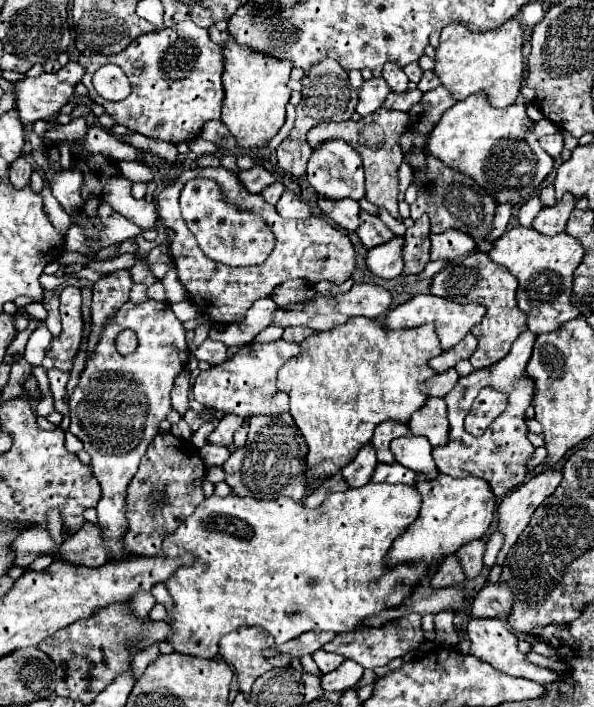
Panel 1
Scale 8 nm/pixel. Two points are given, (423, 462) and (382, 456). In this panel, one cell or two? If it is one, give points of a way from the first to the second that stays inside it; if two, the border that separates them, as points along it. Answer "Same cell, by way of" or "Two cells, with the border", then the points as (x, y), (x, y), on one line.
Two cells, with the border (396, 461), (395, 457), (393, 456), (393, 451), (390, 449), (391, 442), (395, 438), (407, 436), (407, 434), (410, 433)

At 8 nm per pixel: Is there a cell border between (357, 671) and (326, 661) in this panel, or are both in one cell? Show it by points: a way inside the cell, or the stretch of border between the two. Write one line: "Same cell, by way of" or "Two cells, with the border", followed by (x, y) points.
Two cells, with the border (322, 674), (333, 672), (333, 670), (336, 670), (343, 662), (345, 662), (346, 659)

